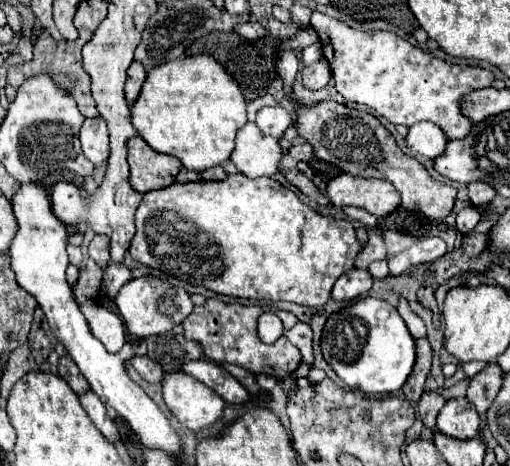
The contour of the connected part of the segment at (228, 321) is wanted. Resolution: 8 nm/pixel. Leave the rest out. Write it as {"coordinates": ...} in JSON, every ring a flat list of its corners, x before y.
{"coordinates":[[210,298,202,306,194,306,190,316,182,322,184,336,188,340,198,342,204,350,204,356,212,362,230,362,230,364,246,368,252,374,268,374,274,378,284,378,300,366,300,354,296,352,296,348,286,336,280,336,274,344,260,342,258,332,256,332,256,322,258,322,258,316,266,310,272,310,278,318,282,318,282,324,286,330,298,322,298,318,292,312,264,308,264,306,226,304,216,298]]}

